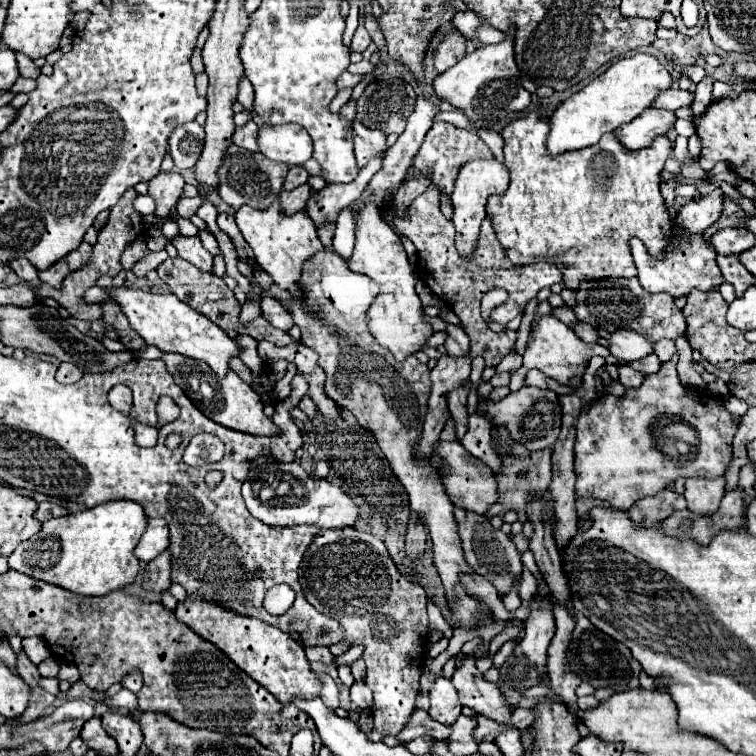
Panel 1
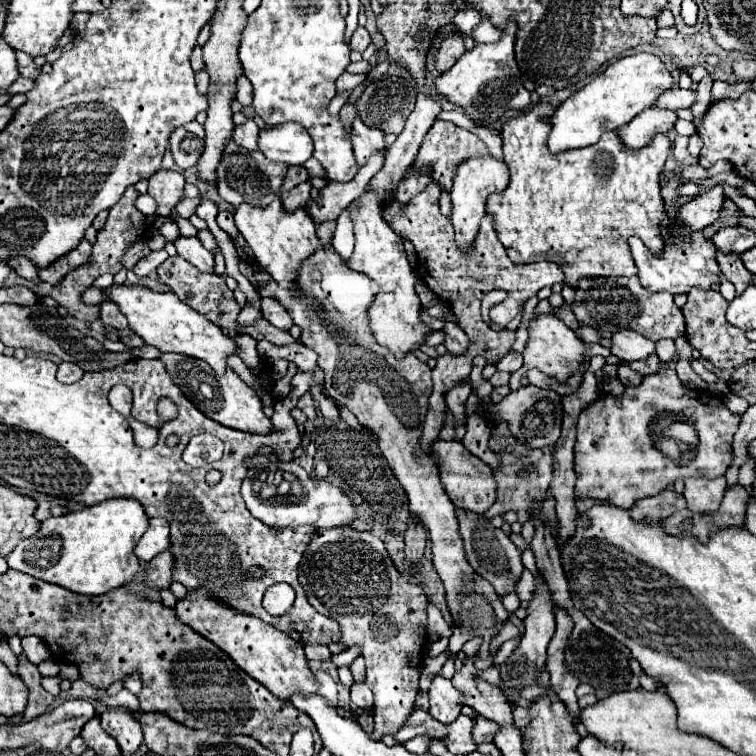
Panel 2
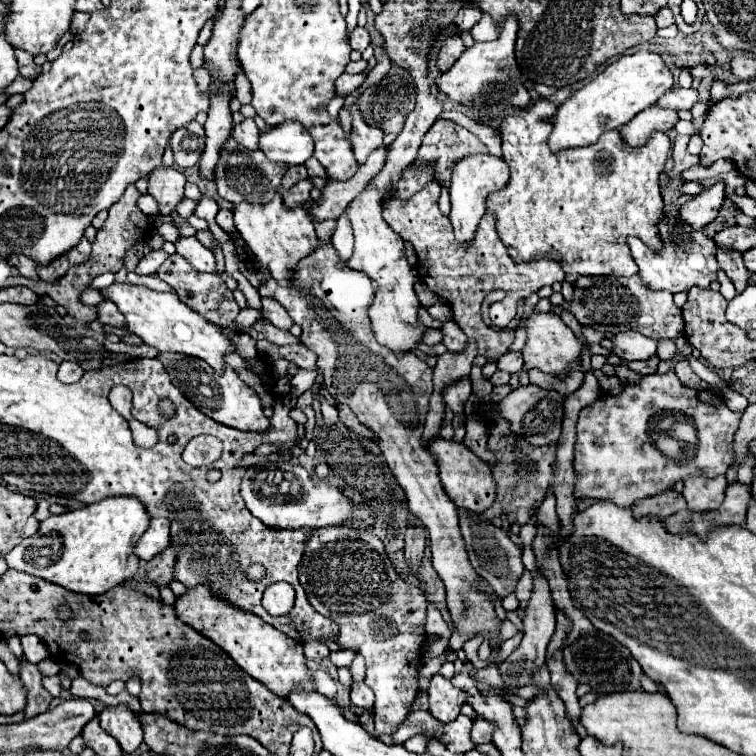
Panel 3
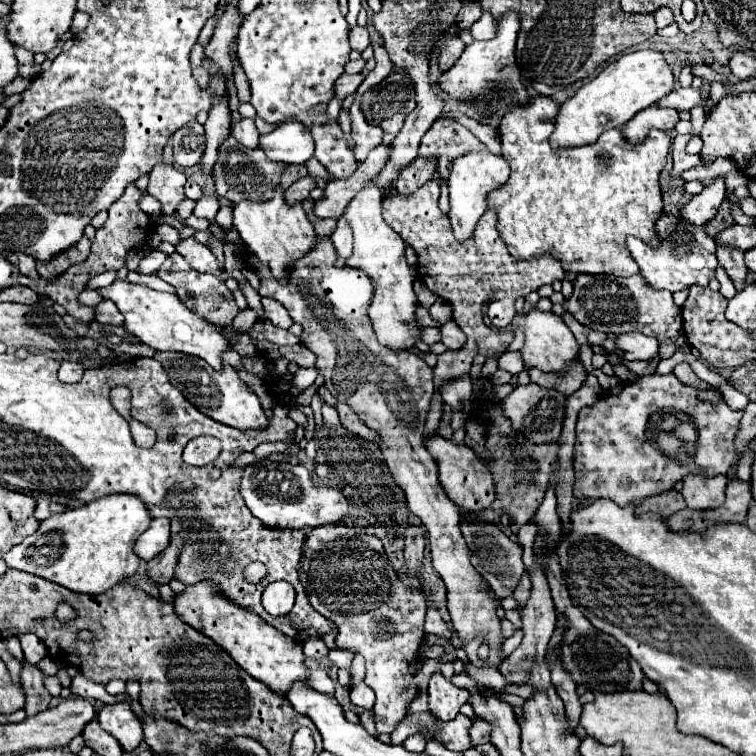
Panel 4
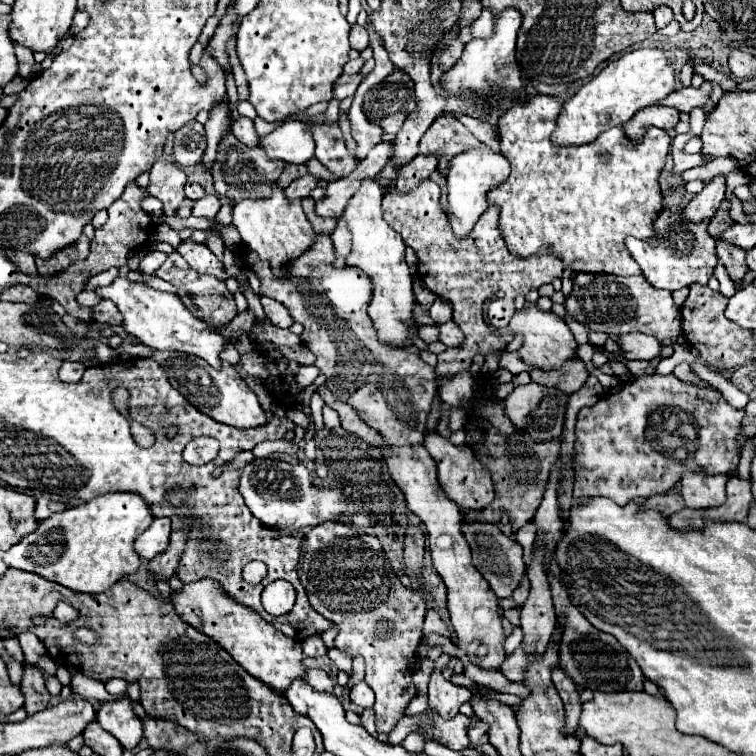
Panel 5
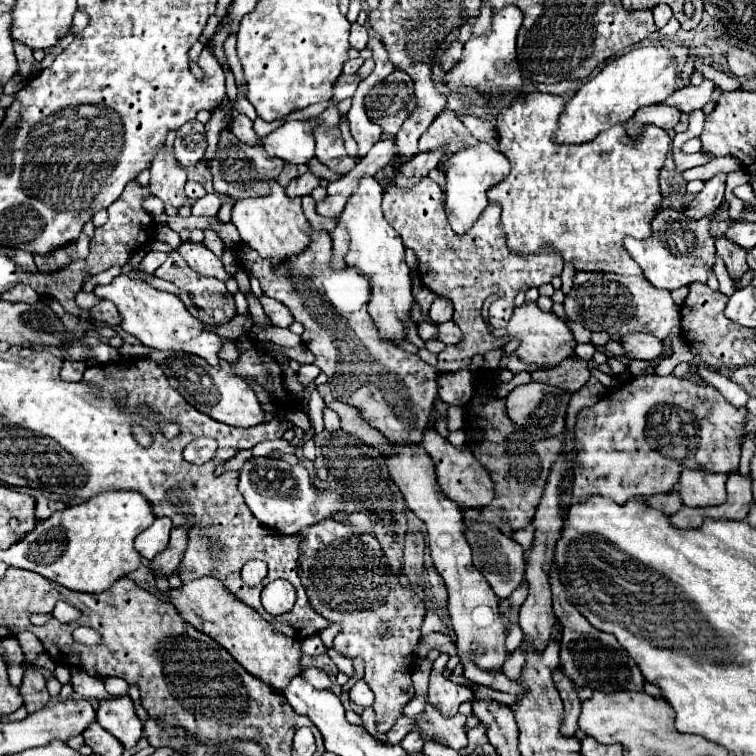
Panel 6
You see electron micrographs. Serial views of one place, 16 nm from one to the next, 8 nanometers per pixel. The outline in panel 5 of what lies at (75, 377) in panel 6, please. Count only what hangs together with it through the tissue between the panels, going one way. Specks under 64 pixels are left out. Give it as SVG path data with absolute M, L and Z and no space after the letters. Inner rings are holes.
M62 362L58 378L62 382L80 382L82 374L84 374L84 366L80 362Z

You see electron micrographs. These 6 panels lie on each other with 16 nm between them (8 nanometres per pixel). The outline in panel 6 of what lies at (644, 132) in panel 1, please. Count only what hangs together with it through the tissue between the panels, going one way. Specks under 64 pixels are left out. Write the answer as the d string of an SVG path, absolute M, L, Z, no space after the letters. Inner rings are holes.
M652 104L640 108L630 122L626 122L626 130L630 136L638 138L642 134L642 126L660 126L662 130L670 130L680 122L680 110L664 104Z

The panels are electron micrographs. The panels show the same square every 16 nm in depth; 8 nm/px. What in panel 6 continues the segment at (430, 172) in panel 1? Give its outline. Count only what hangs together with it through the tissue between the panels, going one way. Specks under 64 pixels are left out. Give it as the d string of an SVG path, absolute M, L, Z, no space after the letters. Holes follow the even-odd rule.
M444 110L432 126L420 138L420 152L436 152L442 150L444 156L452 156L460 152L460 148L468 148L478 144L478 140L464 128L458 114L452 110Z

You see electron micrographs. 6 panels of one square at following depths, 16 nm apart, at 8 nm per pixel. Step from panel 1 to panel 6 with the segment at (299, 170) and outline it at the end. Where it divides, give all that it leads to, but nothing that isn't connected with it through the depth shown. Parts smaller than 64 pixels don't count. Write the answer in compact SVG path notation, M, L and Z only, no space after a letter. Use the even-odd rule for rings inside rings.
M286 164L284 166L284 170L282 170L282 174L280 174L280 178L278 178L278 182L280 184L284 184L284 188L290 184L290 180L294 180L294 178L298 178L298 176L302 176L304 172L308 172L308 166L296 166L296 164Z

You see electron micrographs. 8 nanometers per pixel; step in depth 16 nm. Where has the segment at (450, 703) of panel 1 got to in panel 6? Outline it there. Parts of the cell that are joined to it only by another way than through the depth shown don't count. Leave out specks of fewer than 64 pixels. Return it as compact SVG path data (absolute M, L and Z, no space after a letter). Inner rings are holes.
M442 654L436 662L434 662L434 670L430 674L430 690L428 690L428 702L434 708L440 708L440 712L444 712L444 716L454 716L458 712L458 706L462 702L468 702L474 698L472 690L468 690L466 686L458 686L452 680L444 678L442 670L446 666L448 656Z

